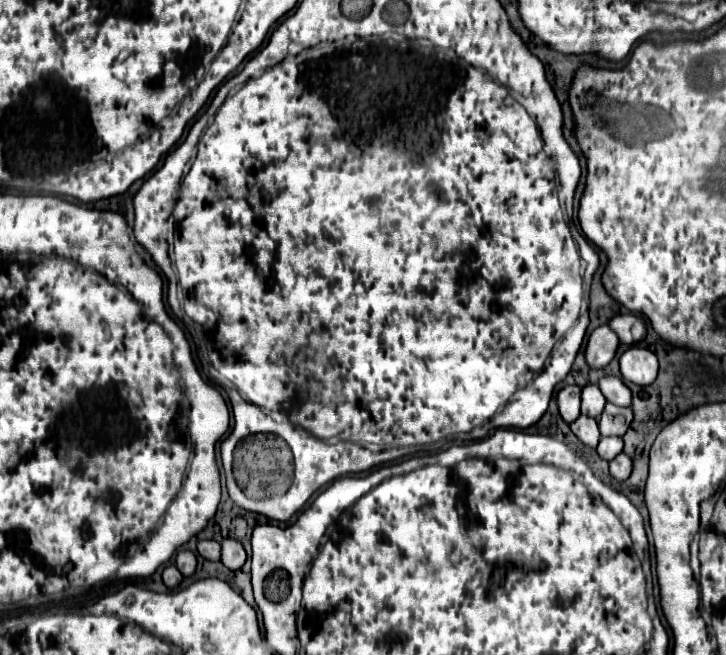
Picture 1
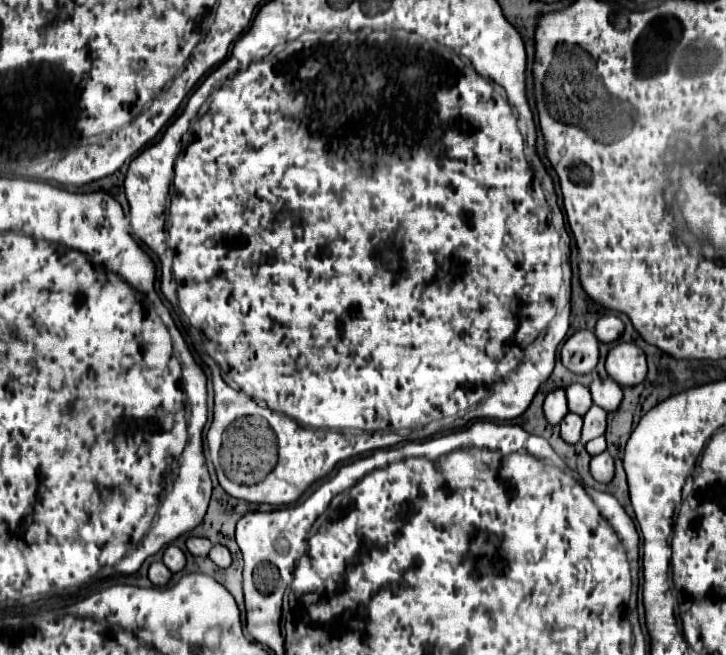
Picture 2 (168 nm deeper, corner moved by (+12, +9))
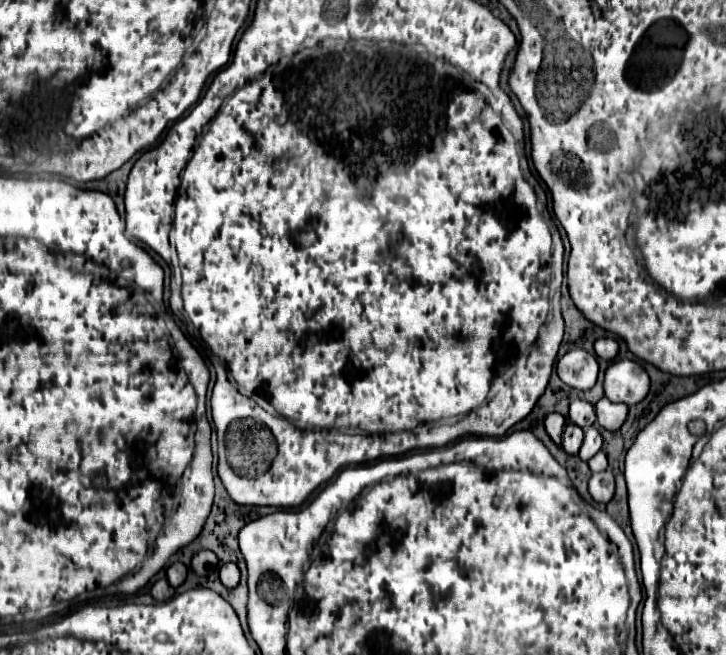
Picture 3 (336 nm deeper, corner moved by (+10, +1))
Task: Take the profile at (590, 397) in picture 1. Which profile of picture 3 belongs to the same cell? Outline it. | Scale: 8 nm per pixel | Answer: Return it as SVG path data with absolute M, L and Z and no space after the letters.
M574 399L570 403L570 421L576 423L578 427L582 427L582 429L594 425L596 423L594 407L588 401L584 401L584 399Z

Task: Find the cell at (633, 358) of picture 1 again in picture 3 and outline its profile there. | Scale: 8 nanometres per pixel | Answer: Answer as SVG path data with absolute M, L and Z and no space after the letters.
M614 359L606 369L604 391L614 403L636 405L648 395L650 379L638 361Z

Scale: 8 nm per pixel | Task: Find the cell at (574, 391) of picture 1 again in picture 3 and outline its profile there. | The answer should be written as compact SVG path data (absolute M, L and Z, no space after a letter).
M548 413L548 415L546 415L546 431L548 431L550 439L552 439L556 445L560 445L564 425L566 425L566 417L564 417L564 415L560 415L560 413Z

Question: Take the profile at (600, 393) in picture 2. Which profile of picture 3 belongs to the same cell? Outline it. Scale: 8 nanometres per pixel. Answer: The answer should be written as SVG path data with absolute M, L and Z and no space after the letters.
M602 397L596 405L596 417L598 417L598 423L608 429L608 431L616 431L622 427L626 415L628 415L628 407L624 403L612 403L608 401L606 397Z

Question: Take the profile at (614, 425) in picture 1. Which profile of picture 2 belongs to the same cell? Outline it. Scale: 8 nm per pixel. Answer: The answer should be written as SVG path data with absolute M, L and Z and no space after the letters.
M592 405L590 411L584 415L584 427L582 427L582 439L580 443L586 445L588 441L604 435L606 431L606 411L602 411L602 407Z

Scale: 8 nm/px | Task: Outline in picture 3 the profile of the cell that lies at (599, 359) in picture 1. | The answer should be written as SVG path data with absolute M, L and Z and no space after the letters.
M574 347L558 359L558 377L574 389L588 391L596 383L598 361L586 349Z

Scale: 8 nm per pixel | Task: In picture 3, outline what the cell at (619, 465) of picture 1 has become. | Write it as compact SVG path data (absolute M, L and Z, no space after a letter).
M610 469L594 473L590 477L590 485L588 485L590 495L594 497L594 501L598 503L608 503L614 495L614 475Z

